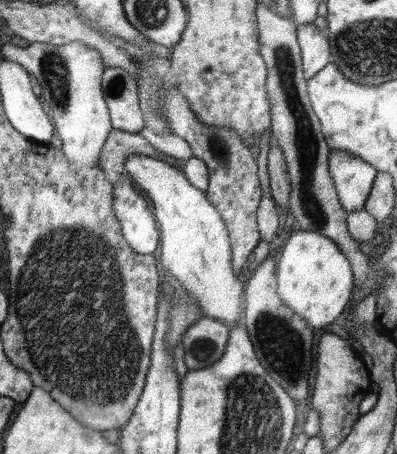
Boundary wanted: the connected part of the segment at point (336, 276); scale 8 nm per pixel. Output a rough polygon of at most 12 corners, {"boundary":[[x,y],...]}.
{"boundary":[[294,229],[281,301],[312,328],[346,313],[355,283],[331,238]]}

